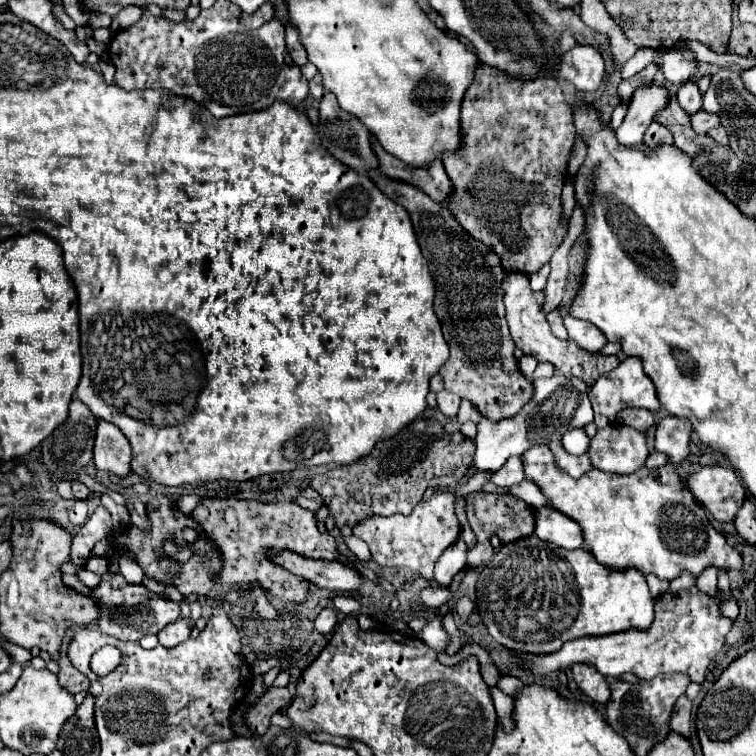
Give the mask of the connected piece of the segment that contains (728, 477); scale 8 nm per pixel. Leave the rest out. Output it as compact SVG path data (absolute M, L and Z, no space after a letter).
M701 467L683 483L719 523L731 523L745 499L745 489L731 467Z

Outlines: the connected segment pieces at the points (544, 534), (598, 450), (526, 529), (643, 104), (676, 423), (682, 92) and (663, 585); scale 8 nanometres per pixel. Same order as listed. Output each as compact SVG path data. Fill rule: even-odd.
M549 507L535 509L535 535L565 549L577 549L583 545L583 537L577 529L577 523L569 521L569 517Z
M613 423L597 431L591 439L587 455L591 465L609 473L635 473L649 457L645 433Z
M483 491L467 495L467 519L469 519L469 525L475 533L475 537L477 537L477 545L473 549L469 549L469 553L467 553L467 563L471 567L479 567L483 563L489 563L489 559L491 559L491 543L489 543L491 533L497 533L503 545L513 543L521 537L533 535L533 509L513 495L483 493Z
M651 83L651 85L641 85L633 97L629 111L621 123L621 127L615 131L617 141L627 147L635 147L643 141L645 129L651 125L653 117L657 111L665 109L671 101L671 93L665 85Z
M665 417L657 425L655 449L665 453L673 463L681 463L689 455L691 425L681 417Z
M681 85L679 91L677 91L677 101L679 105L689 113L697 113L701 109L701 93L699 93L699 87L697 85Z
M647 575L647 583L649 583L649 589L651 589L653 597L659 597L661 593L667 593L667 589L669 589L669 581L659 579L655 575Z

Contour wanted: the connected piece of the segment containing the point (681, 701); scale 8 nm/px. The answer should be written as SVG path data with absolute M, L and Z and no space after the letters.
M681 695L677 699L677 705L671 717L671 729L683 737L691 735L691 701L687 699L687 695Z

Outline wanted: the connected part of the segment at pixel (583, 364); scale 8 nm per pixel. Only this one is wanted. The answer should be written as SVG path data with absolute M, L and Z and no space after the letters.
M507 273L507 277L501 283L503 289L503 299L507 307L507 321L509 321L509 331L515 341L515 347L519 347L525 355L533 355L537 361L549 361L555 365L555 369L561 375L573 375L583 379L587 385L593 385L601 375L605 375L613 365L613 361L587 361L581 359L581 347L577 347L573 341L561 341L557 339L549 323L541 311L543 305L543 291L533 291L529 287L529 275L525 273Z

